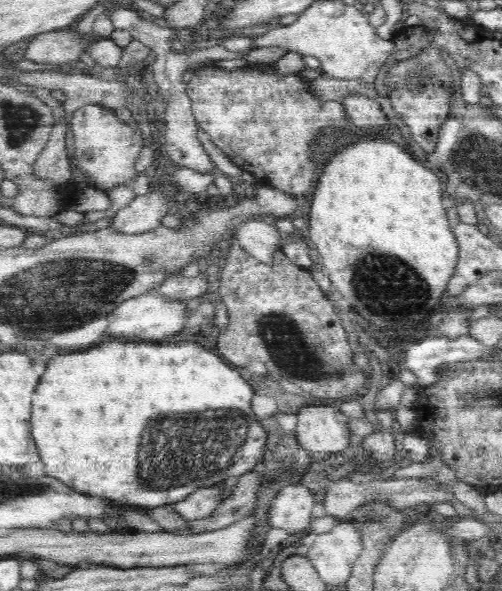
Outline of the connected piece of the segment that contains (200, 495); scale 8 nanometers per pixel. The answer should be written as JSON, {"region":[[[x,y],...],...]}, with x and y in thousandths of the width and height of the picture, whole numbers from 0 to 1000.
{"region":[[[448,816],[414,827],[394,827],[371,843],[345,851],[343,860],[367,880],[418,873],[448,843]]]}

